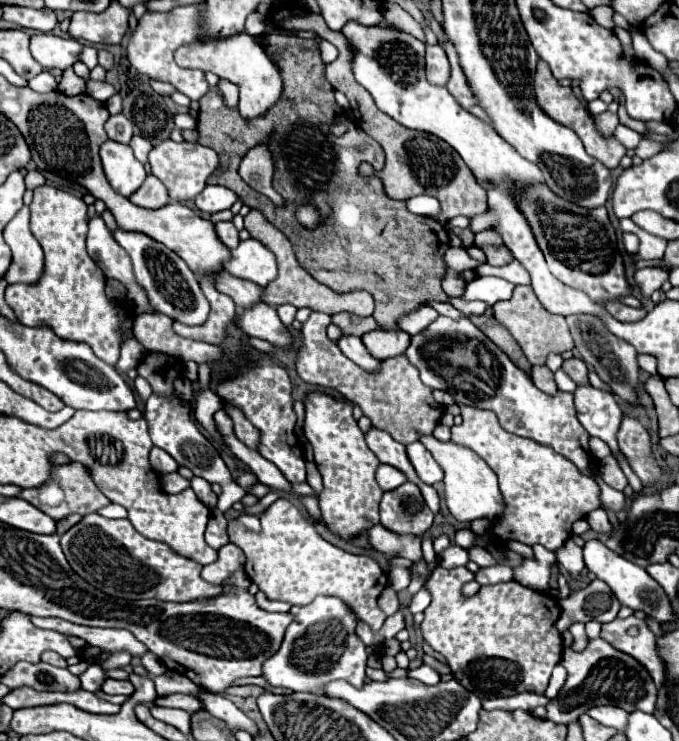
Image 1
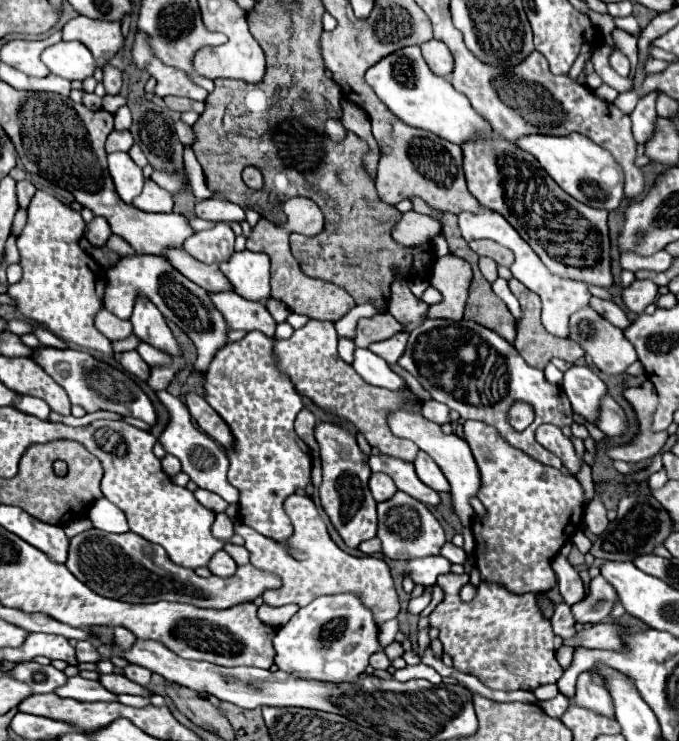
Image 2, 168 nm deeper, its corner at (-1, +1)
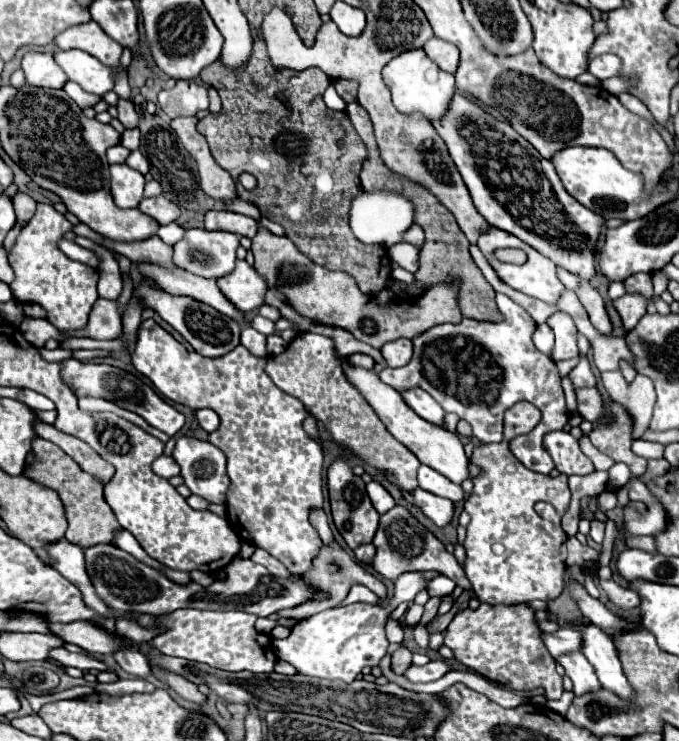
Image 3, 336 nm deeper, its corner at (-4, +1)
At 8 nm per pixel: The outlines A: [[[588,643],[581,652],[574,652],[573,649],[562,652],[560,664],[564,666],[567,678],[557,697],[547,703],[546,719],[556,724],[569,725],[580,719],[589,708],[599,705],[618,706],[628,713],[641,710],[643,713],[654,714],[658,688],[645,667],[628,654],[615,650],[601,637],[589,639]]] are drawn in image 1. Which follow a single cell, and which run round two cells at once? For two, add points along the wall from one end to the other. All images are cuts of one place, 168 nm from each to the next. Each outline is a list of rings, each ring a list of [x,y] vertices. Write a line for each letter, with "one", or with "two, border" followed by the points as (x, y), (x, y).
A: one

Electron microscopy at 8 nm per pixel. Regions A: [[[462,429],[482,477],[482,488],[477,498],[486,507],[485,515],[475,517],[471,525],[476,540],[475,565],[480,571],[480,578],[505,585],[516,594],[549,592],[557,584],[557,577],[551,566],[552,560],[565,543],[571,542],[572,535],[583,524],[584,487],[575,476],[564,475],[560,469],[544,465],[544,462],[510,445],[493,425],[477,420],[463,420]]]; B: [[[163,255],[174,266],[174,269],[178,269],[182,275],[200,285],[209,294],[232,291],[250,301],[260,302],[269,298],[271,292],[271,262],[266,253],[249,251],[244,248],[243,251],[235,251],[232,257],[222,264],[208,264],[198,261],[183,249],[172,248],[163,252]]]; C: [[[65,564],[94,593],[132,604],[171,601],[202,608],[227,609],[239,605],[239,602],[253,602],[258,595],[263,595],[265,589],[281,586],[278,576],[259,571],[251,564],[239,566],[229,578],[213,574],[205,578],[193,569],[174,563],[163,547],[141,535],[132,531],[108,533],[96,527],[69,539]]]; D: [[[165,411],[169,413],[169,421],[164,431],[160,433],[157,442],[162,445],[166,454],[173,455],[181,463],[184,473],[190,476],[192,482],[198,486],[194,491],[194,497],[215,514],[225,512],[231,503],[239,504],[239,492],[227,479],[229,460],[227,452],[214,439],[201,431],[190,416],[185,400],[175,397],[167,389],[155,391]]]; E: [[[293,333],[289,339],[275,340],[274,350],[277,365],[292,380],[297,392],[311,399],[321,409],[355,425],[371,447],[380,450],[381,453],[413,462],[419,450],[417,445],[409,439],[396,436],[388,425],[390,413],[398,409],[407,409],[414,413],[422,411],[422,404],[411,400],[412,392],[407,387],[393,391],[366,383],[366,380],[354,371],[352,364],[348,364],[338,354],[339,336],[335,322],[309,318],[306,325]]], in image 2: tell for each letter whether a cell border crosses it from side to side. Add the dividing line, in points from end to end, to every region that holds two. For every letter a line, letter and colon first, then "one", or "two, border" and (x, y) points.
A: one
B: two, border (219, 264), (219, 270), (229, 281), (234, 291)
C: one
D: two, border (198, 488), (212, 490), (229, 503)
E: one

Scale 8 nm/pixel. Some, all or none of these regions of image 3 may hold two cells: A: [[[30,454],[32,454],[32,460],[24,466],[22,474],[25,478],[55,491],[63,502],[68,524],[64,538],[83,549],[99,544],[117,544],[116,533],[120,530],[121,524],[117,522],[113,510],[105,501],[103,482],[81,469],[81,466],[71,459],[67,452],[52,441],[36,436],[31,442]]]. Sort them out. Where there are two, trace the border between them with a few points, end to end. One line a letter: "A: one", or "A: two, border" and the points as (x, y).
A: one

